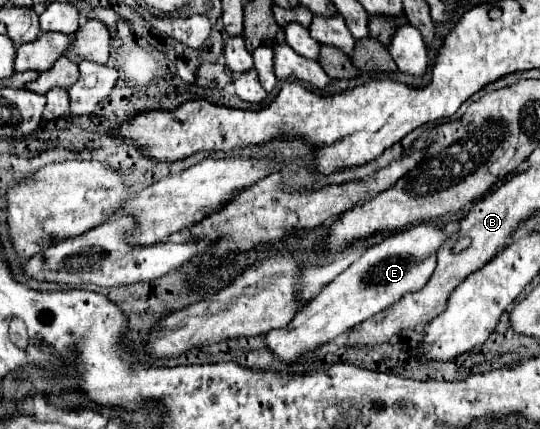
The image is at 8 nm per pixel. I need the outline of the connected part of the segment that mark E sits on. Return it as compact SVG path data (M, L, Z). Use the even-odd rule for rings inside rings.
M432 223L412 225L388 235L384 241L372 245L356 263L352 263L344 273L340 273L332 283L328 283L312 301L308 301L306 307L298 311L298 315L294 317L294 321L290 321L288 327L268 331L266 345L280 361L292 363L298 361L298 357L304 351L332 341L348 329L356 327L358 323L374 317L376 313L396 303L402 295L424 287L424 283L436 269L436 251L448 239L454 239L454 253L470 245L468 237L462 237L458 233L448 235L442 227Z

